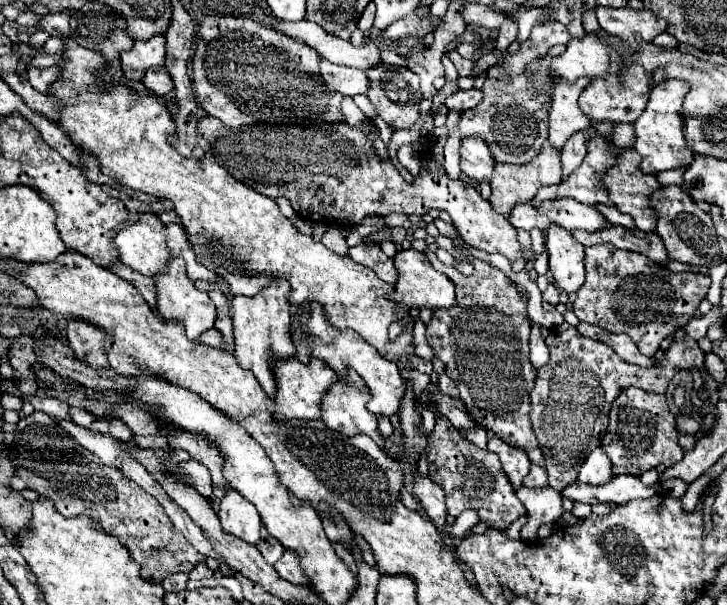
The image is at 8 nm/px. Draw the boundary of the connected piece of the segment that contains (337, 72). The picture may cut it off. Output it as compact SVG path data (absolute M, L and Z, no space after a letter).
M326 59L320 61L320 75L330 89L334 89L342 95L348 95L348 97L366 93L366 89L368 89L368 77L364 71L340 67L340 65L334 65Z

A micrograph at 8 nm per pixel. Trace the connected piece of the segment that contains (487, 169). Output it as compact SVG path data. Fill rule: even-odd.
M464 137L460 147L462 173L476 181L488 181L494 175L496 161L490 153L490 147L480 137Z

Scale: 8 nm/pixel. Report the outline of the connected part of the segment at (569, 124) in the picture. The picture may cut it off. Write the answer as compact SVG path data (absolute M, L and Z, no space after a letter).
M556 77L556 89L552 97L552 109L548 117L548 129L550 129L550 143L554 147L564 145L568 137L580 129L586 129L590 125L590 119L584 117L584 113L578 109L578 95L588 85L590 79L580 79L578 83L568 83Z

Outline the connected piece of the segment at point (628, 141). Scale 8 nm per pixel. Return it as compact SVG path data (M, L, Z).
M618 123L615 124L612 133L612 140L617 147L630 147L633 143L634 131L631 124Z

